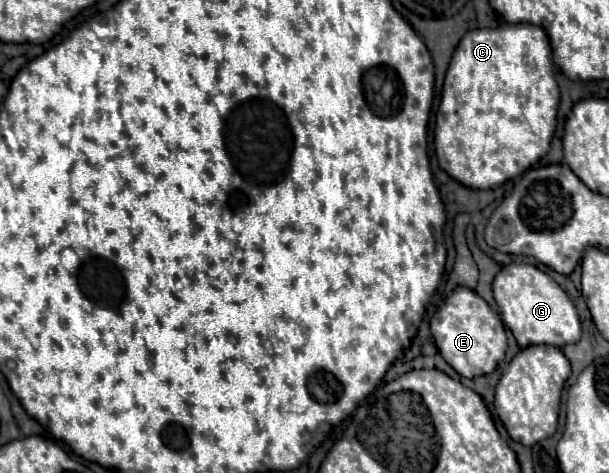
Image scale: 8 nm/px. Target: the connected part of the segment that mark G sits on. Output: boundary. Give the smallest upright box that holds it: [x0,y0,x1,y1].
[493,263,581,347]

